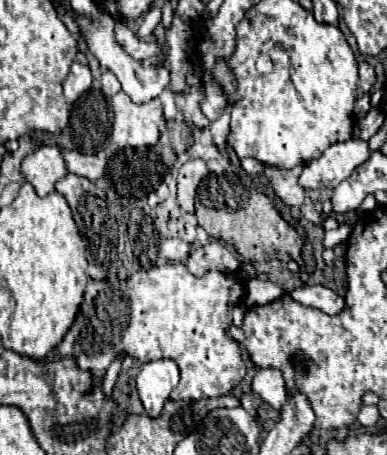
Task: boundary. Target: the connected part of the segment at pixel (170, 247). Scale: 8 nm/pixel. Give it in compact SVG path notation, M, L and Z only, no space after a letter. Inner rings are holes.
M164 240L160 244L160 254L170 262L184 262L188 258L190 244L184 240Z

